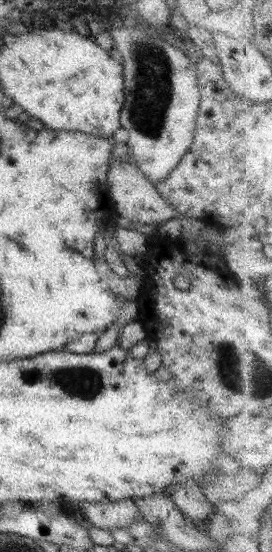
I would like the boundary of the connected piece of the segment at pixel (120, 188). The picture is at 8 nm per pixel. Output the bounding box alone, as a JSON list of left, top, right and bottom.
[107,162,180,226]

